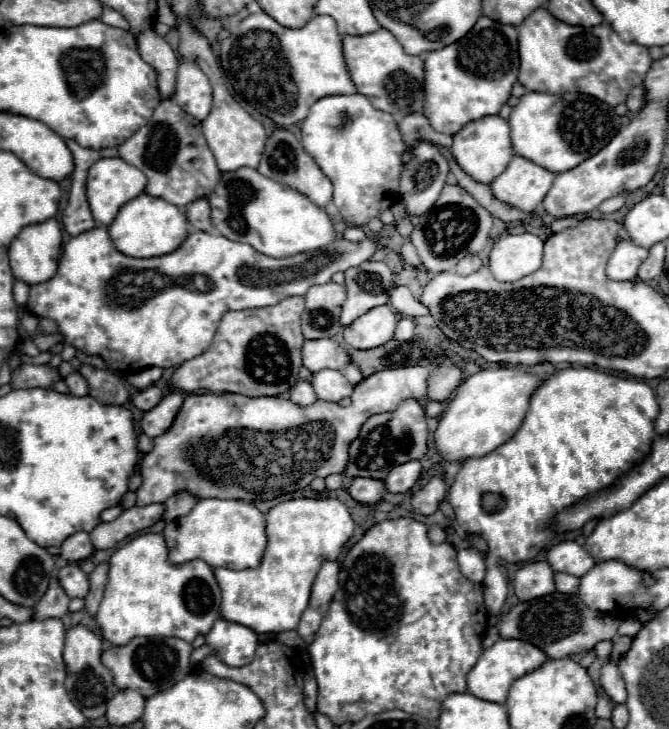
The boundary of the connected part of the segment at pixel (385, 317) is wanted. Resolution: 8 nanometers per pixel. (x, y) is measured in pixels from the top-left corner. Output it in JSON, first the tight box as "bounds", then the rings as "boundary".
{"bounds":[345,307,399,349],"boundary":[[[375,307],[345,327],[345,343],[353,349],[373,349],[385,345],[393,339],[397,321],[399,315],[393,311],[393,307]]]}

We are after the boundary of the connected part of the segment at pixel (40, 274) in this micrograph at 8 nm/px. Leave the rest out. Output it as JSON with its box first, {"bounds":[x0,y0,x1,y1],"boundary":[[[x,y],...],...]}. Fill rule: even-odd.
{"bounds":[9,219,61,285],"boundary":[[[49,219],[31,227],[23,227],[23,231],[13,239],[9,247],[9,261],[11,261],[11,271],[17,281],[23,281],[27,285],[37,285],[45,283],[51,279],[57,271],[57,261],[61,253],[61,227],[57,219]]]}

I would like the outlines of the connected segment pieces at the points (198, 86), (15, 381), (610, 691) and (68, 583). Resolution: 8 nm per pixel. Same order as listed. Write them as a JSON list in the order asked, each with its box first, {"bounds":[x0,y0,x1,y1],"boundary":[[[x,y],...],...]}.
[{"bounds":[173,61,213,121],"boundary":[[[185,61],[179,65],[177,89],[173,101],[179,103],[179,107],[191,117],[195,117],[197,121],[203,121],[209,115],[213,107],[211,85],[197,63]]]},{"bounds":[11,363,59,389],"boundary":[[[23,363],[11,375],[13,375],[13,379],[11,379],[13,389],[29,389],[29,387],[49,389],[55,381],[59,381],[59,373],[55,369],[49,369],[47,365],[27,365],[27,363]]]},{"bounds":[601,661,627,705],"boundary":[[[609,661],[607,665],[601,667],[601,687],[613,699],[615,705],[623,705],[627,701],[627,689],[623,677],[615,667],[615,661]]]},{"bounds":[57,565,89,597],"boundary":[[[65,565],[57,571],[57,581],[61,585],[61,589],[71,597],[85,597],[89,591],[89,581],[87,575],[77,567],[77,565]]]}]

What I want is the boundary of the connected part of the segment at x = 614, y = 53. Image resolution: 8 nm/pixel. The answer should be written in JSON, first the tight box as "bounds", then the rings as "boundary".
{"bounds":[519,7,653,107],"boundary":[[[545,7],[535,9],[519,27],[519,83],[527,91],[563,95],[577,91],[615,107],[625,101],[631,87],[643,83],[653,59],[647,47],[627,43],[607,23],[597,27],[575,27],[555,19]]]}

